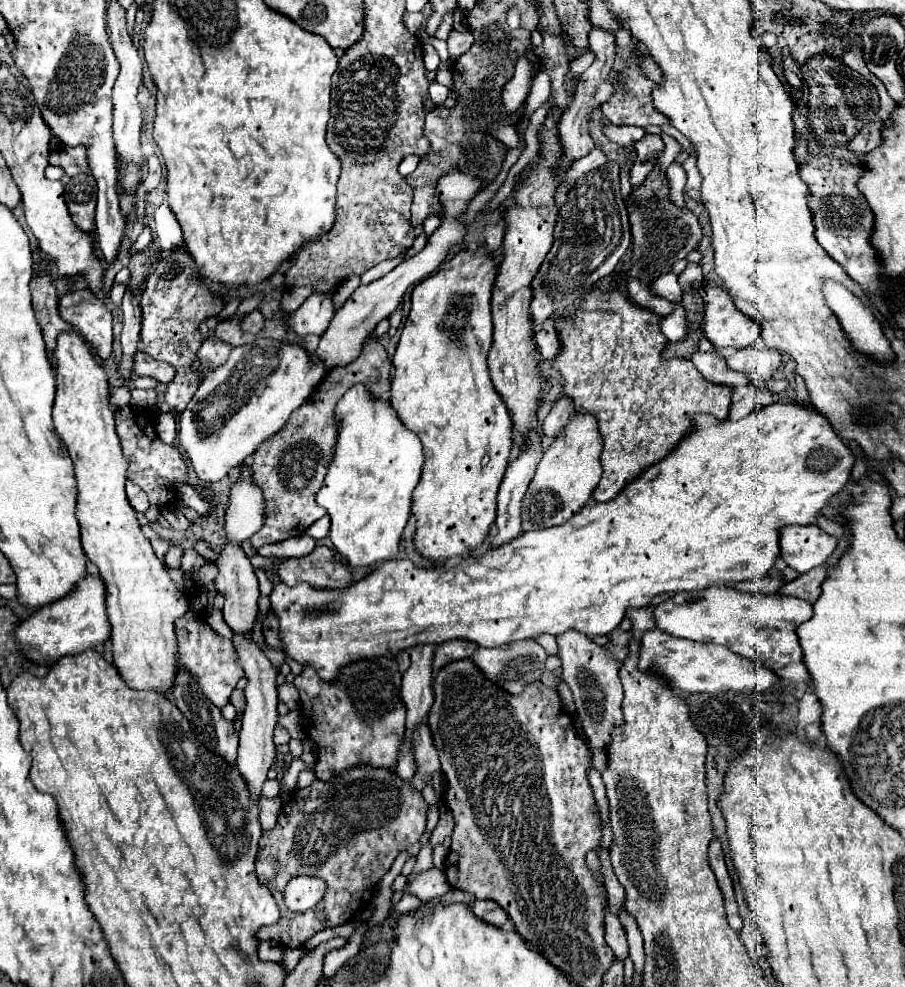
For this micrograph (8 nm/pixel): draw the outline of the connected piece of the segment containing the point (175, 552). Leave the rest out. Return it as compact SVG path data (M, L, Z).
M172 545L164 557L164 563L172 569L180 569L182 567L182 555L184 555L184 549L178 547L178 545Z

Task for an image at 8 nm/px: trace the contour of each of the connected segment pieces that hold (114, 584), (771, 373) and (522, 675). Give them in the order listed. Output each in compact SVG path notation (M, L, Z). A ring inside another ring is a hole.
M60 333L56 345L56 403L54 403L54 429L62 437L76 469L76 481L80 489L78 497L78 521L82 531L82 547L98 571L100 579L106 587L106 613L110 623L110 641L114 653L114 665L126 685L136 691L158 691L164 697L170 697L178 675L178 639L174 631L174 619L184 615L188 609L188 595L182 593L170 579L162 559L156 557L150 541L140 531L140 523L136 519L136 511L130 507L124 483L128 457L122 453L120 437L114 425L114 411L108 403L108 377L106 371L92 361L84 339L78 333Z
M758 341L748 349L740 349L728 357L728 369L754 375L758 381L764 383L768 383L778 375L780 365L782 365L782 355L764 347L762 341Z
M524 639L512 645L496 647L496 649L476 649L476 653L472 655L472 661L476 663L476 667L480 667L486 673L486 677L490 677L490 681L496 681L508 693L520 693L524 685L540 679L546 657L548 655L540 643L536 643L534 639Z

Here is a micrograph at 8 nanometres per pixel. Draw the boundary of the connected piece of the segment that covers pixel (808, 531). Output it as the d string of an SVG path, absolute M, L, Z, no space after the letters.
M790 525L780 531L782 559L798 573L826 563L836 547L838 541L818 525Z

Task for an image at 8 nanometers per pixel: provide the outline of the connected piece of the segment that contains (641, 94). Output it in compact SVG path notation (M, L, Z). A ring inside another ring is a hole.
M628 69L628 79L620 85L620 91L616 91L604 105L602 111L604 115L614 123L614 125L636 125L636 127L646 127L646 125L668 125L668 117L664 117L660 111L654 109L652 103L652 91L658 87L654 81L644 77L640 69Z

